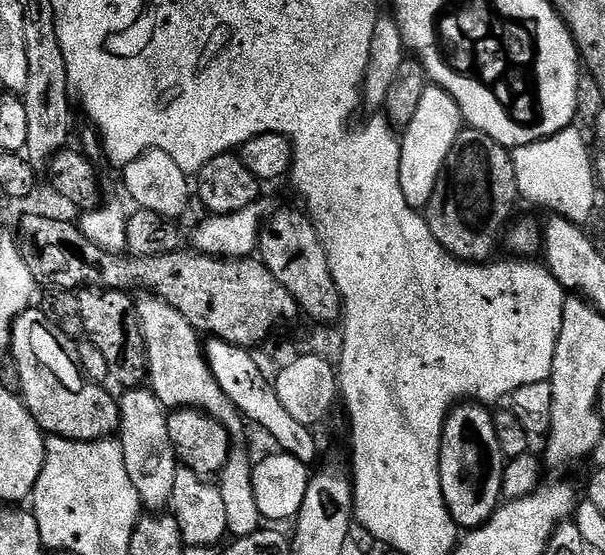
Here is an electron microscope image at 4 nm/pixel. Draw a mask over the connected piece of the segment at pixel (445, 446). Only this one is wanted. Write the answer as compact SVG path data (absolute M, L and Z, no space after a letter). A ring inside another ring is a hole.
M474 400L456 406L443 429L439 465L441 492L456 527L483 526L499 509L503 498L504 465L501 444L497 444L494 413L486 405Z

